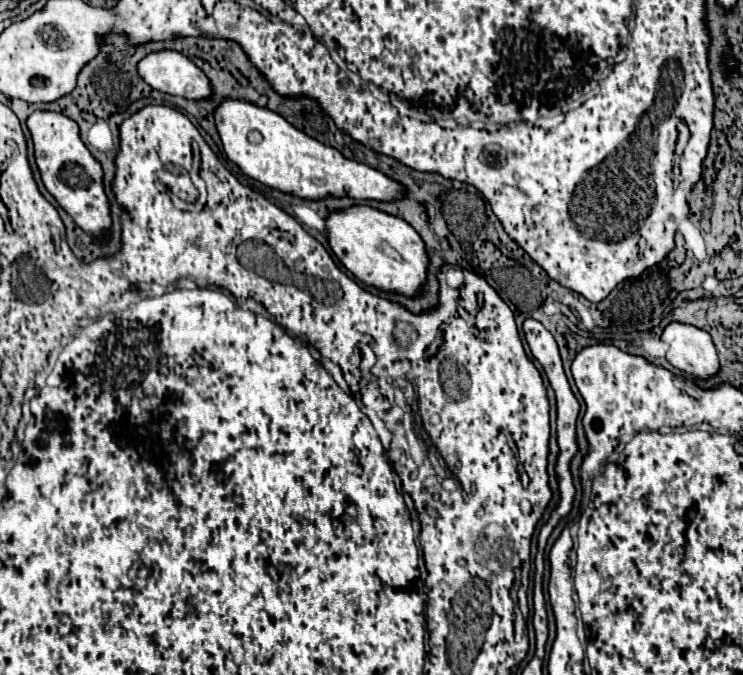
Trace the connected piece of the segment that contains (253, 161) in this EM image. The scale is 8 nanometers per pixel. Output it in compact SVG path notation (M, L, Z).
M224 97L214 109L214 123L228 159L236 163L248 177L272 189L302 199L322 199L332 193L338 197L348 195L352 199L392 201L402 195L400 183L388 179L368 165L346 159L340 151L322 145L290 125L282 115L260 105L252 105L250 101Z

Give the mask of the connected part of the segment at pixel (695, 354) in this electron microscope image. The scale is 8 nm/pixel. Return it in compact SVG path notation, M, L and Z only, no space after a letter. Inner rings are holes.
M670 323L662 333L662 341L668 345L666 359L684 373L706 379L720 367L712 337L694 325Z

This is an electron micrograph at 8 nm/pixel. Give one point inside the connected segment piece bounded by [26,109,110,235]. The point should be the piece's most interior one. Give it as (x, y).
(68, 171)

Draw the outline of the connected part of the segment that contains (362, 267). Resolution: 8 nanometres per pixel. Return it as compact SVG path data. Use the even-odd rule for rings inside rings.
M352 205L348 209L330 211L324 219L324 225L324 235L334 255L350 273L354 273L366 285L374 285L384 291L396 291L402 295L414 295L426 281L428 255L424 249L424 241L404 219L368 205ZM380 241L386 241L398 255L390 257L378 251L376 247Z

